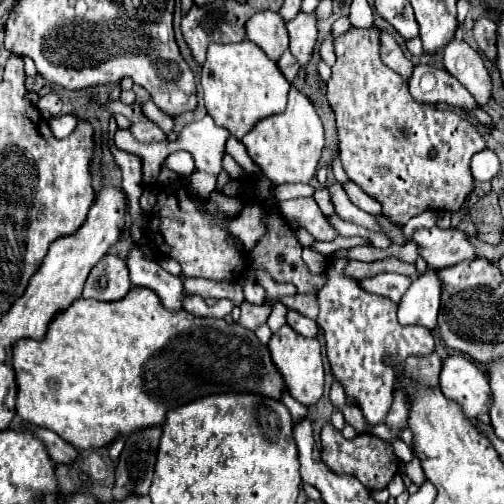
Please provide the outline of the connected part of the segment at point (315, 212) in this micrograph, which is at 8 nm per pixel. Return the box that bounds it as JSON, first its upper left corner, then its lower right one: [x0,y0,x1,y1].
[281,198,337,242]

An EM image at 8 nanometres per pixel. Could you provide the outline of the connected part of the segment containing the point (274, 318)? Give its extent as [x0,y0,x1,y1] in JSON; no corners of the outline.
[267,302,287,332]

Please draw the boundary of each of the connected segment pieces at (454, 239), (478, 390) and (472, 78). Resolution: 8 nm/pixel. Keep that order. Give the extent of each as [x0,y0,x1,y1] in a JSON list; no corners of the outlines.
[[413,228,477,270],[441,356,491,420],[443,40,493,106]]

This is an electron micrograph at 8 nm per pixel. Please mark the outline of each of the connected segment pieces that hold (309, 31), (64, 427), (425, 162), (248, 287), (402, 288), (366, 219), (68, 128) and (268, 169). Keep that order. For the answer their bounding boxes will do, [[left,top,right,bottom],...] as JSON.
[[287,12,317,66],[11,288,285,448],[327,28,486,226],[243,284,265,305],[361,274,411,302],[329,182,381,232],[48,114,78,138],[241,86,325,186]]

